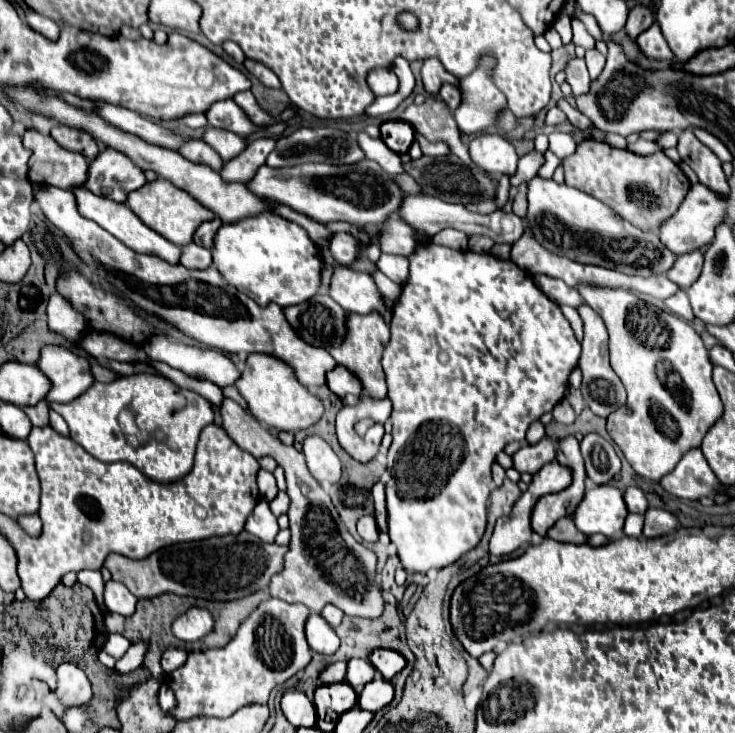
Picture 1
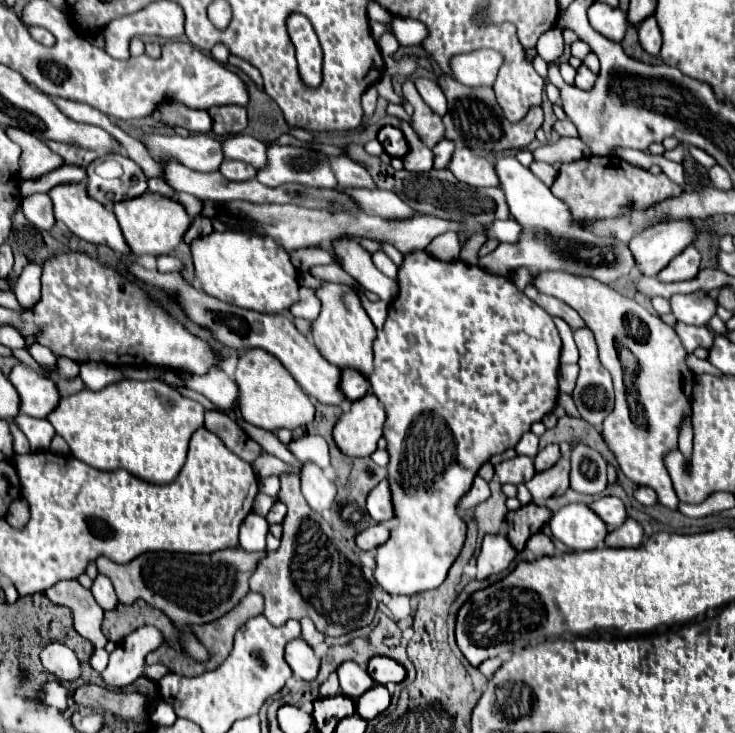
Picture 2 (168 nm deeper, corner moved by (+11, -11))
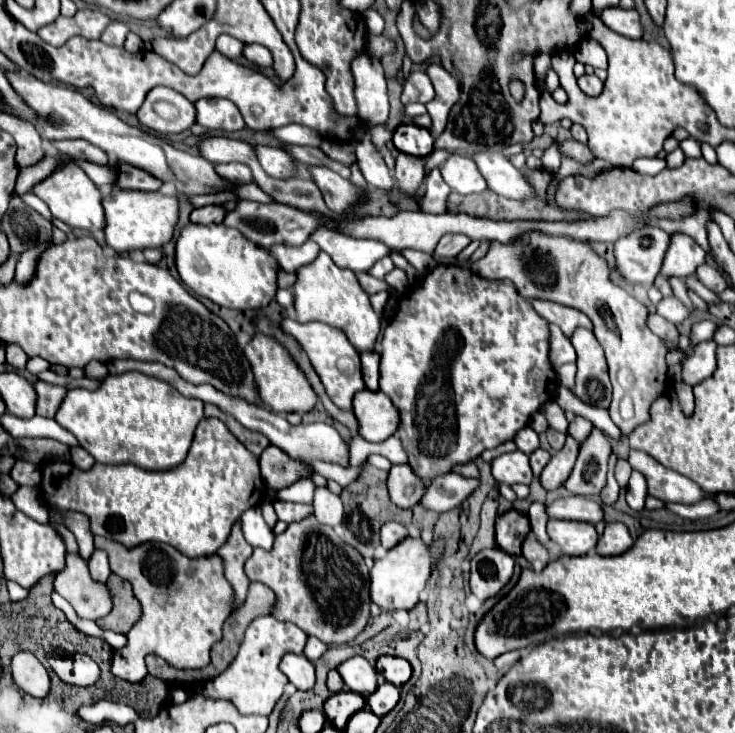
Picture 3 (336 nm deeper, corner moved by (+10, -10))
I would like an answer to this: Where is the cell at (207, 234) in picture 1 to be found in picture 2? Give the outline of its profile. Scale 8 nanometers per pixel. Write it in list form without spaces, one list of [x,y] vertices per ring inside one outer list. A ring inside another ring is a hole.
[[[196,218],[190,226],[190,230],[184,234],[184,242],[186,244],[192,244],[196,238],[202,238],[202,236],[208,236],[212,232],[212,224],[210,220],[204,220],[204,218]]]

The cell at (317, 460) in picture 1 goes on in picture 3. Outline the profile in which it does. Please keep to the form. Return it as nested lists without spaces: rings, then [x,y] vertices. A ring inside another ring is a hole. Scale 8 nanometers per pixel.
[[[317,487],[313,507],[315,507],[315,517],[317,517],[319,523],[329,525],[329,527],[341,525],[341,521],[343,521],[343,503],[329,489]]]

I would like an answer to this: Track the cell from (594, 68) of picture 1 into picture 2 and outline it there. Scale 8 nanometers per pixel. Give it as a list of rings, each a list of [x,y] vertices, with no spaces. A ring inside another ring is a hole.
[[[580,64],[578,72],[576,72],[576,86],[582,90],[590,90],[594,80],[596,80],[596,74],[586,64]]]

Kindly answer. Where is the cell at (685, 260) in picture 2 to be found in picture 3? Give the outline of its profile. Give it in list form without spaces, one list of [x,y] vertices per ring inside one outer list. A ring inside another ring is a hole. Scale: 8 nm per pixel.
[[[673,233],[669,239],[661,273],[667,277],[677,275],[685,279],[687,275],[693,275],[703,261],[705,261],[705,251],[689,235]]]

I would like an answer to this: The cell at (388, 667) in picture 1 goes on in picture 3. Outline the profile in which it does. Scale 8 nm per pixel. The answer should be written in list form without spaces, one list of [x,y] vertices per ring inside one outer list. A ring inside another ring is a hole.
[[[381,657],[377,661],[375,669],[385,681],[389,681],[389,683],[393,683],[397,687],[407,683],[409,677],[411,677],[411,663],[401,659],[401,657]]]

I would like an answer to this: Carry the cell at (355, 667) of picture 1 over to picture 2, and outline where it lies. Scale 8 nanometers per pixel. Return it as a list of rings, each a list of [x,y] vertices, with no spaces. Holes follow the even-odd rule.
[[[344,662],[338,668],[338,676],[340,676],[342,694],[352,700],[358,700],[374,684],[374,680],[368,676],[368,672],[362,670],[360,666],[356,666],[354,662]]]

